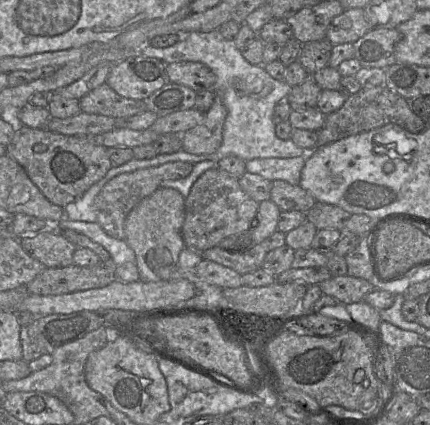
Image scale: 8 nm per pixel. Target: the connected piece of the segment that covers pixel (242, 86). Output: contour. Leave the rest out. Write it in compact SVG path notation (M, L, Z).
M218 30L183 34L177 43L165 48L148 46L123 50L135 51L135 55L157 58L167 64L198 62L208 66L215 75L213 91L227 108L222 143L217 151L211 155L196 155L181 150L172 154L159 154L150 159L132 159L123 165L112 167L100 181L91 186L80 198L63 208L64 218L71 221L97 223L94 200L109 180L122 173L156 167L169 162L190 163L193 165L193 170L188 177L179 180L166 180L160 186L161 188L173 188L186 198L195 181L205 171L217 168L217 161L227 155L237 156L244 161L259 158L306 156L307 151L298 147L291 139L282 140L275 134L276 125L273 121L275 106L279 101L287 99L292 87L285 81L272 78L263 66L254 66L247 62L233 41L226 40Z

